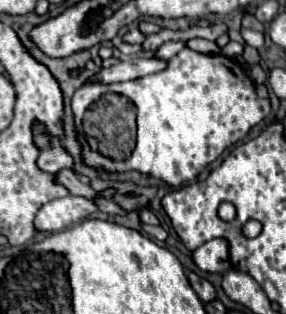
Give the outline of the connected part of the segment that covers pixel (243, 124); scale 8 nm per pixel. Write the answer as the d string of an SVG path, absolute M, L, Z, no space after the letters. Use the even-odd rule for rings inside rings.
M186 47L168 61L164 71L156 75L110 85L82 85L74 93L72 109L86 166L108 173L134 169L150 173L168 185L180 187L218 159L224 149L236 145L238 141L240 143L250 129L270 113L270 101L258 97L255 84L235 60L218 54L204 55ZM104 93L126 95L136 105L136 147L123 161L93 151L84 136L84 111Z

